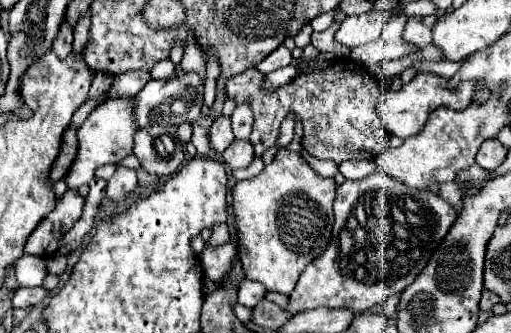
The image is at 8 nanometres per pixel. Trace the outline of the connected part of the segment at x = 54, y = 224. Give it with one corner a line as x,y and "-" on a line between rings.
78,191
64,193
64,197
56,203
56,209
50,211
48,217
44,217
44,221
40,221
38,227
30,233
24,251
42,257
58,251
64,233
68,233
72,225
80,219
82,207
84,199
78,195

